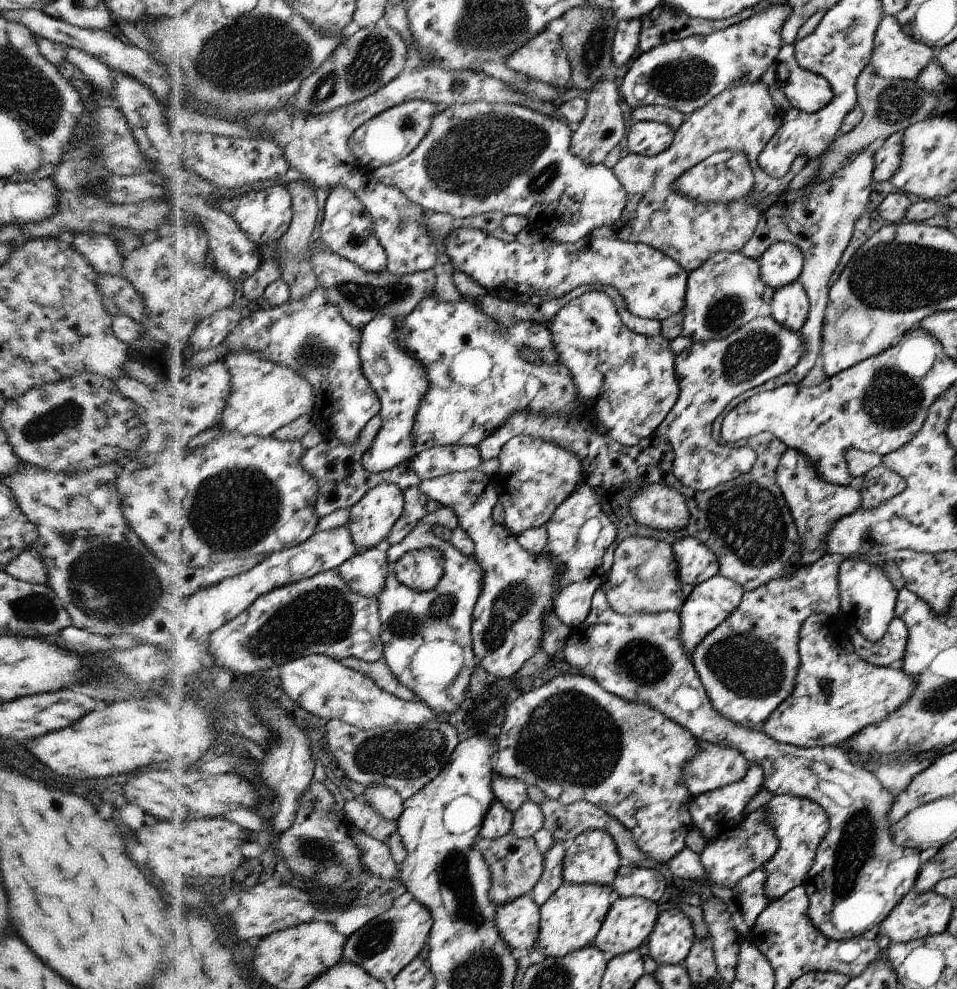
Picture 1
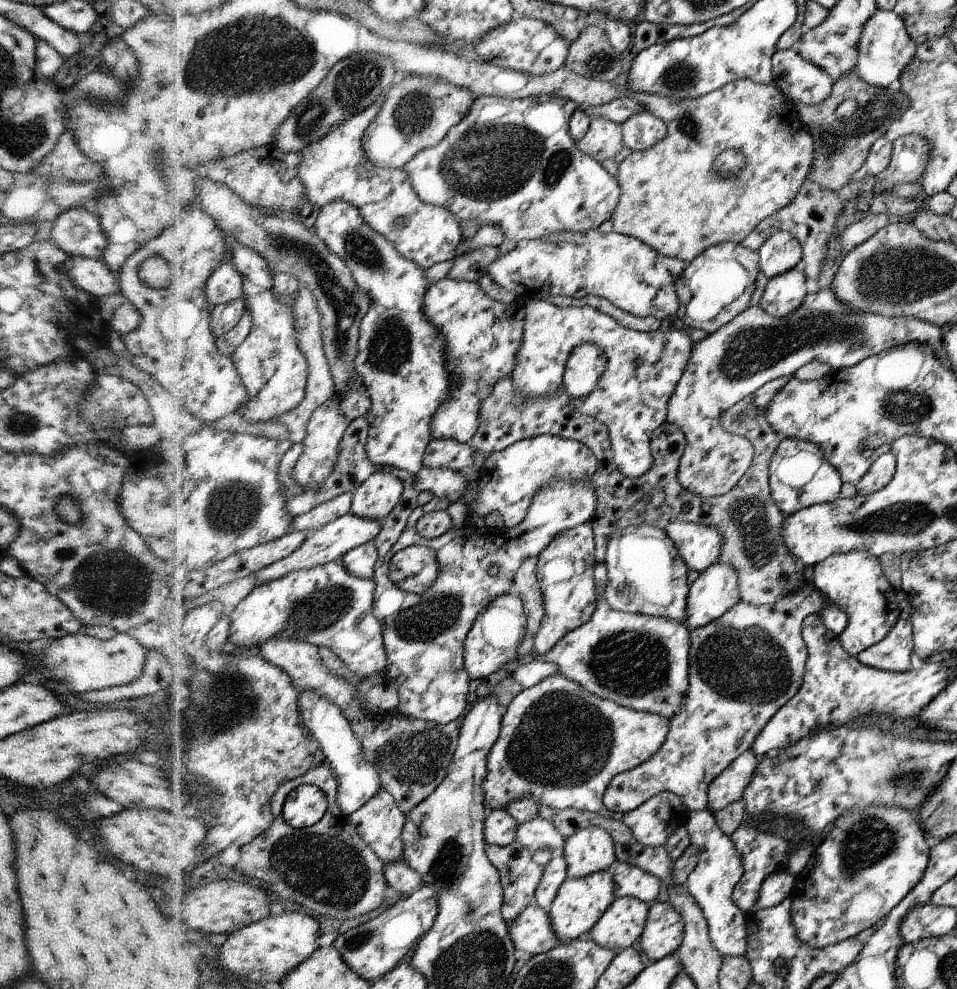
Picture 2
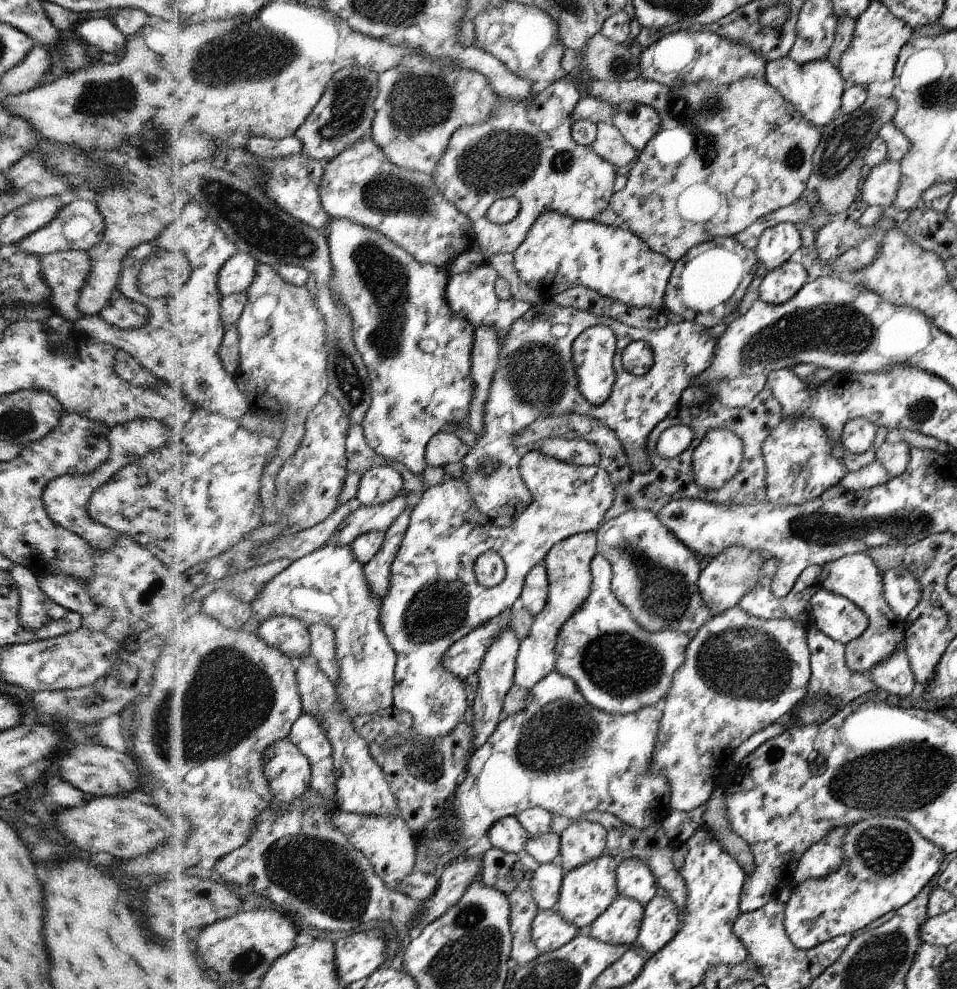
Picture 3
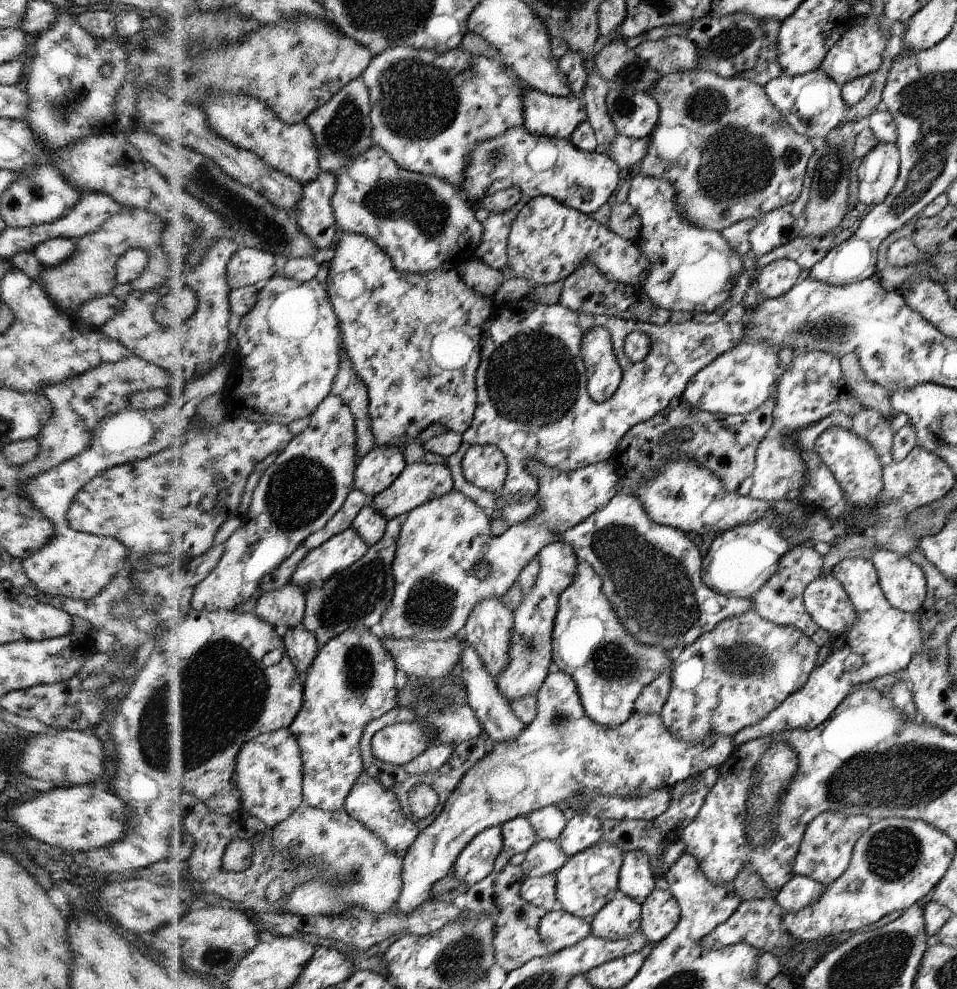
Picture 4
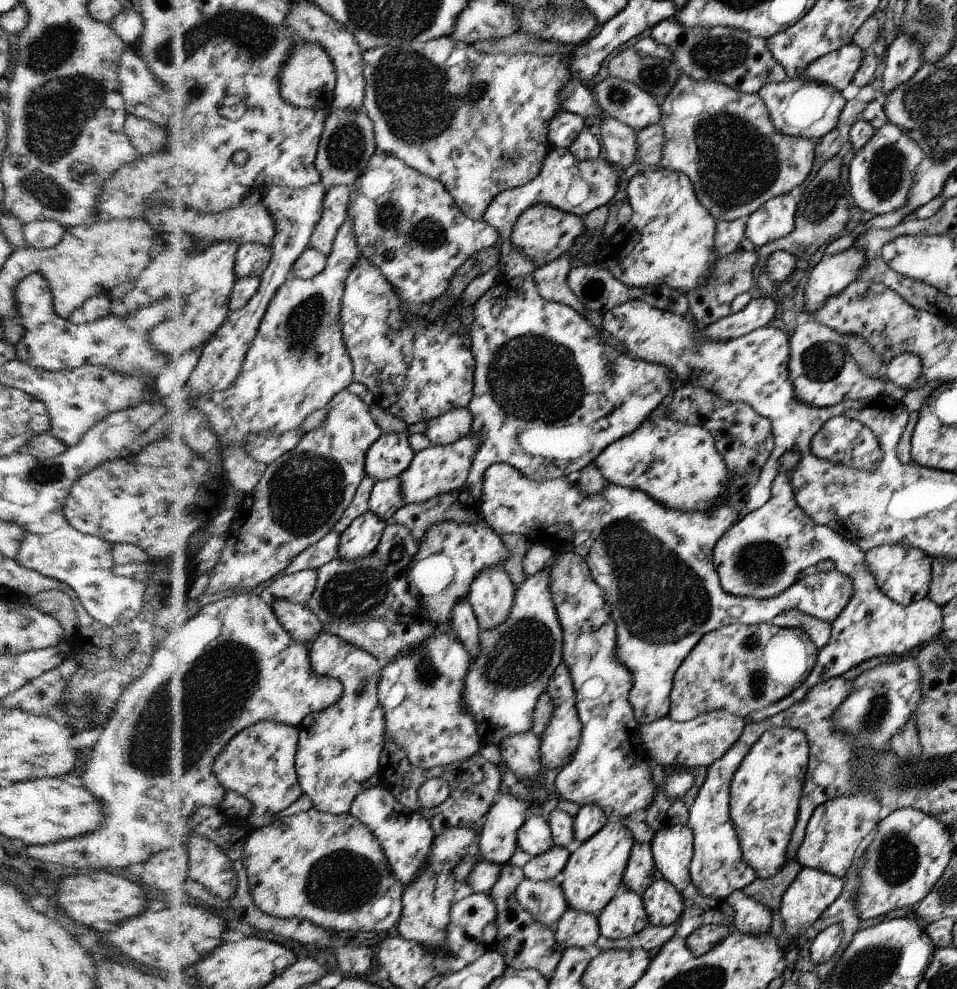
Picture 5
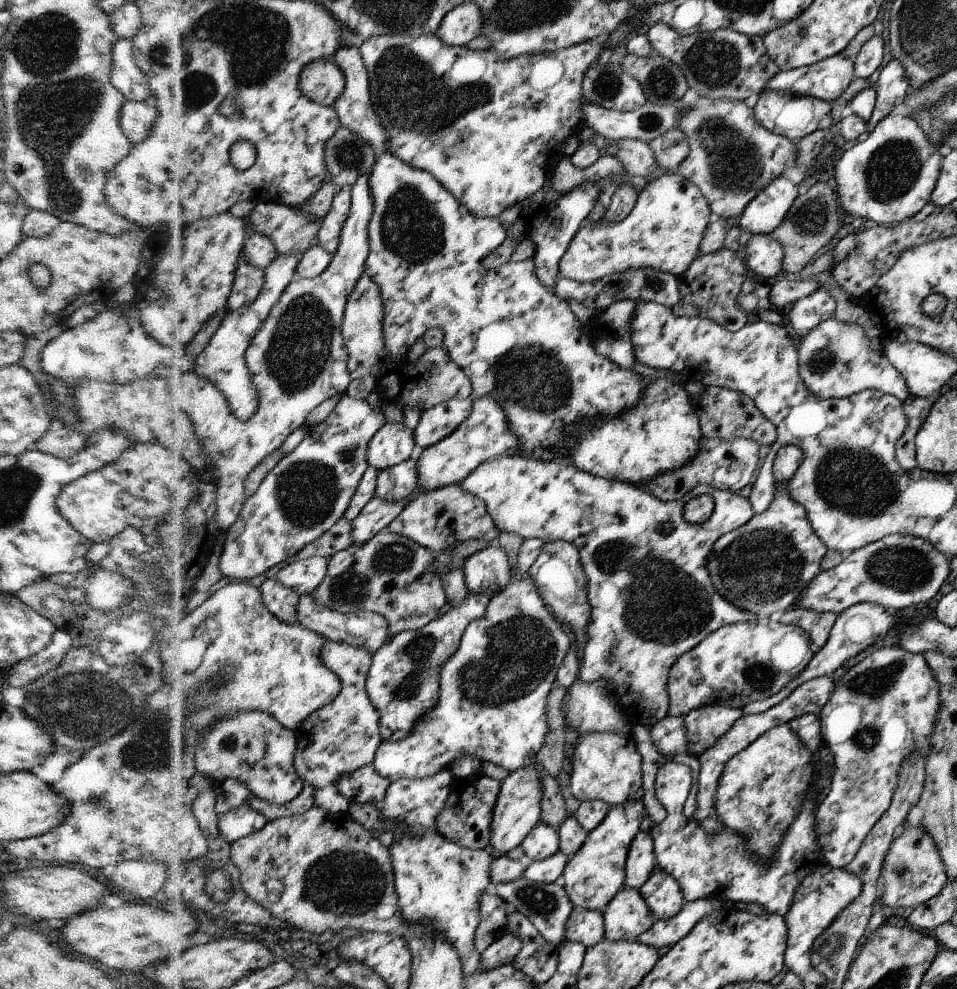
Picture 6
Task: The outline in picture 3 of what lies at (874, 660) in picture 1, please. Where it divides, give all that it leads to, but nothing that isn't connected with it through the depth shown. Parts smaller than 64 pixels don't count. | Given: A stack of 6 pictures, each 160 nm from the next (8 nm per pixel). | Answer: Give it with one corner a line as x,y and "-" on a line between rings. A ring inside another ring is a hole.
904,647
896,649
890,656
875,664
869,674
873,682
884,688
888,694
906,698
914,696
917,691
915,676
912,674

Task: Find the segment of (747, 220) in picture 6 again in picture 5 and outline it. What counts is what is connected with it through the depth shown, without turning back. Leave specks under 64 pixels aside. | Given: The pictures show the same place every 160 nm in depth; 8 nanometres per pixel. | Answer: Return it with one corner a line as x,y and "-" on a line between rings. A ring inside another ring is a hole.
790,193
774,197
747,219
746,237
756,246
764,246
795,229
795,222
798,219
796,200

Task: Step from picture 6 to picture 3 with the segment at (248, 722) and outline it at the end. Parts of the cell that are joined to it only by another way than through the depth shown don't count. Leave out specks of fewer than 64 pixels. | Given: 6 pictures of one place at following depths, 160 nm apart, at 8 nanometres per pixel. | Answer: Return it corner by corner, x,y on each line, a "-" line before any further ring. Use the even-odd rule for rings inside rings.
292,739
274,743
267,752
266,774
273,788
273,804
270,809
287,813
292,802
311,787
313,768
310,759

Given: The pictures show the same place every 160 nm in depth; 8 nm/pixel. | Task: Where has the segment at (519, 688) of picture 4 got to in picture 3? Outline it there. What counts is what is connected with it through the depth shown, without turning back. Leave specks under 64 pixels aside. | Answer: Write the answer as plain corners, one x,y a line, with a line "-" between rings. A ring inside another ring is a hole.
595,532
578,533
554,546
542,561
547,572
547,601
539,615
534,617
528,636
520,645
516,665
515,684
532,689
554,670
555,646
563,624
591,596
591,562
598,552
598,536

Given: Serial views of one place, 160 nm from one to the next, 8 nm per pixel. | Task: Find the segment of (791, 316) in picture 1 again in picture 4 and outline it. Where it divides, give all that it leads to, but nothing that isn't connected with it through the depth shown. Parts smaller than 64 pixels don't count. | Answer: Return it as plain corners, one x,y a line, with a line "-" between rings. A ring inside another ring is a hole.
775,258
762,268
757,278
758,291
768,299
782,296
798,282
802,269
799,263
792,259

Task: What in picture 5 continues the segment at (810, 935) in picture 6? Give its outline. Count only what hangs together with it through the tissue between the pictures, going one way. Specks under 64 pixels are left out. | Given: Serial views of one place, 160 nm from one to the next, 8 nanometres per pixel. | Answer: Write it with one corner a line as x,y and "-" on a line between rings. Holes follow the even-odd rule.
802,868
782,895
779,908
779,913
784,921
785,929
791,936
791,941
802,937
808,928
816,920
819,920
820,916
842,896
844,888
846,888
846,881
838,876
818,869

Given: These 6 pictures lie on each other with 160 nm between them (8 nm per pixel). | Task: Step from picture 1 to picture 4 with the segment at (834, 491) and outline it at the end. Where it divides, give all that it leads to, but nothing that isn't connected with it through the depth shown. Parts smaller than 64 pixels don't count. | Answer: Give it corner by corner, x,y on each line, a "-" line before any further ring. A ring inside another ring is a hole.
796,350
795,359
788,369
781,371
778,380
774,395
773,426
760,441
749,495
769,502
798,502
803,488
808,484
809,470
796,440
796,432
816,425
834,411
855,415
860,412
862,404
850,392
846,399
846,379
839,358
824,351

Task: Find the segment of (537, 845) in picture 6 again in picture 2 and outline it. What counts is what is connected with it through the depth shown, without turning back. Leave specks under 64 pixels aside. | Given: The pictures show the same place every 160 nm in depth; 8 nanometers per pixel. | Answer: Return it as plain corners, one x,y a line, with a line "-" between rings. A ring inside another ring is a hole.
505,808
492,809
486,816
486,841
505,847
517,838
519,823

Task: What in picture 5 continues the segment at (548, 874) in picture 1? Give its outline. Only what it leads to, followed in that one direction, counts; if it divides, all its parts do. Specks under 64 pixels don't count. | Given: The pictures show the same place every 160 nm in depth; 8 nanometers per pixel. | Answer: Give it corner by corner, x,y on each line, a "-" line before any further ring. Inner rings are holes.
524,878
516,887
515,897
537,921
552,928
568,910
559,878
543,881

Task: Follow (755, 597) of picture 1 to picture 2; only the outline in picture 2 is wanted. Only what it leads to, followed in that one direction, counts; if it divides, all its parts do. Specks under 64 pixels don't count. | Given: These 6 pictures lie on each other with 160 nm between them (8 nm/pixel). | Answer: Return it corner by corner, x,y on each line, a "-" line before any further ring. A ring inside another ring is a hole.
813,583
804,585
771,605
753,605
743,600
710,625
690,631
690,689
679,713
670,720
670,732
663,748
635,769
617,774
606,790
603,802
615,813
629,813
654,795
664,791
679,795
690,811
707,808
707,790
716,777
755,744
768,721
787,704
802,684
807,661
806,642
801,628
806,616
825,607
823,592

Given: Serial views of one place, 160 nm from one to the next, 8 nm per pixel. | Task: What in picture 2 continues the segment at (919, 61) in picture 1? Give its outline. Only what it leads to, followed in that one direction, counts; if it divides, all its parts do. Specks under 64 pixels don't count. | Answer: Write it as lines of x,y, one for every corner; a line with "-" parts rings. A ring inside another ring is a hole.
878,8
863,30
859,42
859,60
853,72
868,84
886,88
891,82
902,77
903,70
914,61
917,52
918,44
909,34
904,18
894,11

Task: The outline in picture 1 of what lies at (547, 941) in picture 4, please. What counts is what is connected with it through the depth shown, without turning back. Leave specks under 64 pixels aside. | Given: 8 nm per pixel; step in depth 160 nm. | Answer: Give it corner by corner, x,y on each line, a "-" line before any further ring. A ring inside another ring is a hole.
531,891
522,893
509,903
496,905
495,926
512,950
531,952
539,936
540,906

